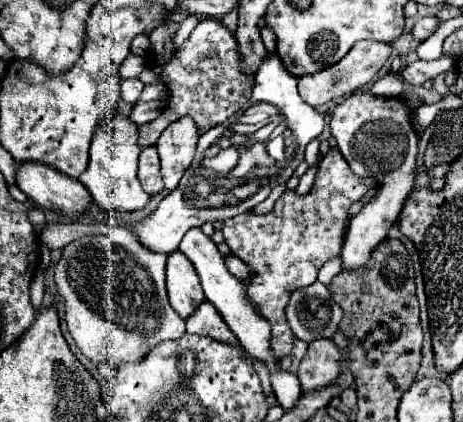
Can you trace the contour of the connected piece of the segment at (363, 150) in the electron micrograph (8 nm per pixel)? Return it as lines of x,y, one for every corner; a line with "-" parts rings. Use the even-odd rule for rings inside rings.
369,88
353,92
345,102
335,106
331,114
331,134
351,170
355,174
373,176
377,182
375,196
351,220
345,236
341,252
343,268
353,270
357,266
365,266
373,248
385,240
415,186
419,136
411,122
411,108
403,102
403,98
379,98
373,96

